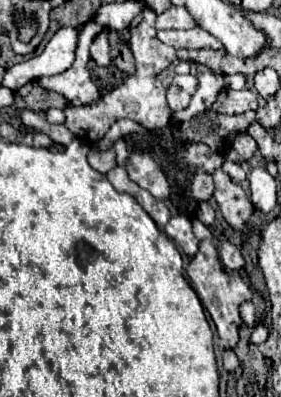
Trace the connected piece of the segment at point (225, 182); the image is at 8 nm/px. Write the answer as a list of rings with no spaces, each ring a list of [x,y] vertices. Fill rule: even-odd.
[[[224,171],[214,173],[214,183],[216,183],[214,199],[222,211],[222,217],[226,219],[226,223],[232,229],[242,231],[246,227],[250,215],[254,213],[254,205],[252,205],[250,197]]]

